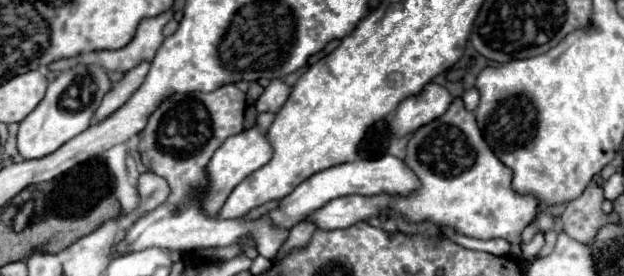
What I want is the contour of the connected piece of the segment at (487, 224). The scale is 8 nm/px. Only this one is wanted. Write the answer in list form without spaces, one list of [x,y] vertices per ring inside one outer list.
[[[454,99],[450,109],[434,119],[432,123],[420,127],[408,143],[406,165],[420,177],[422,187],[408,197],[394,195],[348,195],[326,203],[324,207],[312,211],[304,217],[322,231],[334,231],[354,225],[376,215],[380,209],[390,207],[402,213],[408,221],[432,221],[454,227],[458,233],[476,239],[506,239],[510,245],[520,245],[524,227],[538,213],[536,195],[520,195],[512,189],[514,171],[506,167],[486,145],[482,133],[476,125],[474,113],[468,113],[462,99]]]

